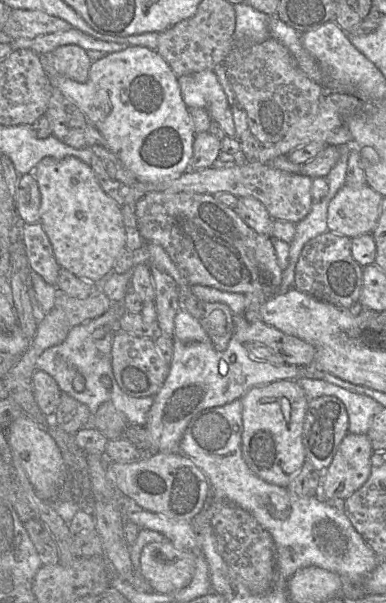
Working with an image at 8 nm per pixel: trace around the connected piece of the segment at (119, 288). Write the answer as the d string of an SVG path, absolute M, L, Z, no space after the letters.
M111 273L102 283L101 292L114 304L101 316L86 323L73 326L66 339L44 350L36 360L36 369L48 373L57 382L62 394L68 394L88 406L91 415L104 403L111 402L124 413L129 424L144 427L154 402L154 396L132 397L125 394L113 376L110 351L114 335L121 331L117 320L124 312L122 301L130 286L131 274Z

